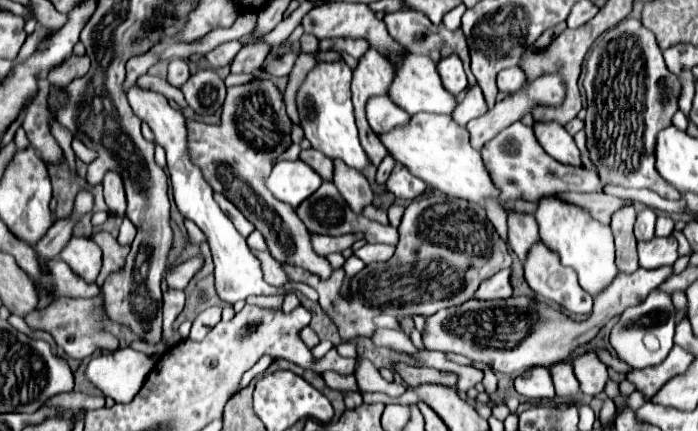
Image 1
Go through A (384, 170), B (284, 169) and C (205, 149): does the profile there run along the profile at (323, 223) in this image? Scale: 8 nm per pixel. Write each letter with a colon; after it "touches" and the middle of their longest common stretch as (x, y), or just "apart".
A: apart
B: touches (309, 196)
C: touches (302, 222)

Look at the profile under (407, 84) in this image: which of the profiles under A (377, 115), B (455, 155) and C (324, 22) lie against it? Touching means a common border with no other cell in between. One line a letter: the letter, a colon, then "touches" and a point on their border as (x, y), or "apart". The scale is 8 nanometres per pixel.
A: touches (398, 106)
B: touches (432, 113)
C: touches (403, 61)

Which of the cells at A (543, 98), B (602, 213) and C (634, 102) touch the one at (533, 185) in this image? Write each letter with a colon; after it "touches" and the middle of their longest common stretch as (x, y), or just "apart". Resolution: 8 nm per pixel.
A: touches (499, 132)
B: touches (578, 192)
C: touches (598, 175)

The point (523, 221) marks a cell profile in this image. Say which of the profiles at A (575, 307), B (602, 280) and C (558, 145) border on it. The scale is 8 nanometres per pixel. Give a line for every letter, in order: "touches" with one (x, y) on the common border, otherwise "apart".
A: touches (529, 251)
B: touches (538, 227)
C: apart

